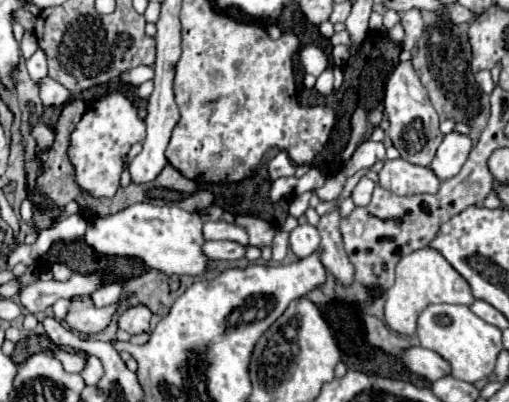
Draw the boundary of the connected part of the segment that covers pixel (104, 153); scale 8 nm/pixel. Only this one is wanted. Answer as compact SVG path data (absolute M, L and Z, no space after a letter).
M108 93L100 97L94 105L90 105L82 121L76 125L68 149L70 161L76 169L76 183L80 185L80 189L96 197L114 195L114 191L120 185L122 155L126 155L128 149L134 143L140 143L145 136L145 121L140 119L138 109L124 93Z

